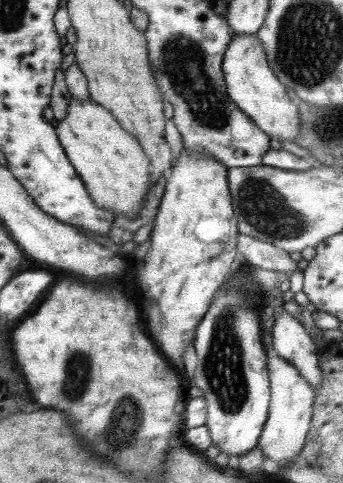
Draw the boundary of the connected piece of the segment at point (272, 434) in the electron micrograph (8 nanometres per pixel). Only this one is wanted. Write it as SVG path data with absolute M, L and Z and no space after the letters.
M278 356L267 358L267 373L270 392L269 407L257 445L262 450L262 458L282 466L298 458L298 452L302 450L305 434L310 426L315 394L298 370Z

